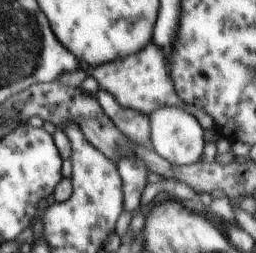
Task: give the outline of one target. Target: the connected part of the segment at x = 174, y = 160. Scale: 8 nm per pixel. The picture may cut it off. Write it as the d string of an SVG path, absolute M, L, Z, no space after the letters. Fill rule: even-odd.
M182 106L160 107L152 111L150 119L150 146L171 164L177 166L200 162L204 150L204 129L194 115L186 112Z

